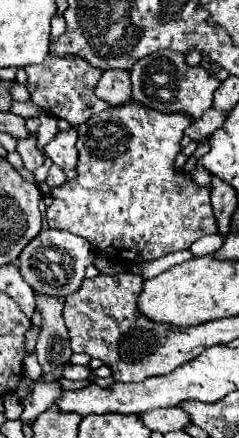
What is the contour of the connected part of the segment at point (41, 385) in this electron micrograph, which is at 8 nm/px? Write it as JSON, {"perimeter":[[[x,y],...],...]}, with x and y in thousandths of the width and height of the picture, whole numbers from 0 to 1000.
{"perimeter":[[[146,868],[138,881],[130,881],[130,890],[121,890],[121,900],[96,909],[88,963],[138,963],[255,900],[264,900],[264,881],[247,877],[247,868],[222,868],[222,872]]]}

